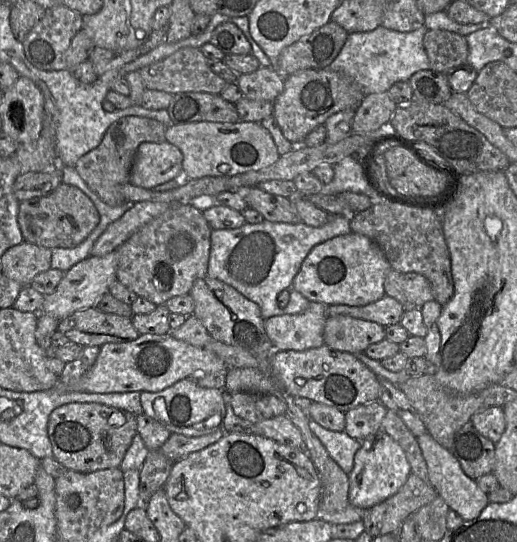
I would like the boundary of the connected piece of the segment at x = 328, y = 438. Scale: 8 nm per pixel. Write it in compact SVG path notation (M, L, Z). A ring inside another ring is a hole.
M310 420L312 433L320 440L330 457L348 475L354 466L354 456L361 447L361 441L351 438L343 432L323 428L317 422Z

